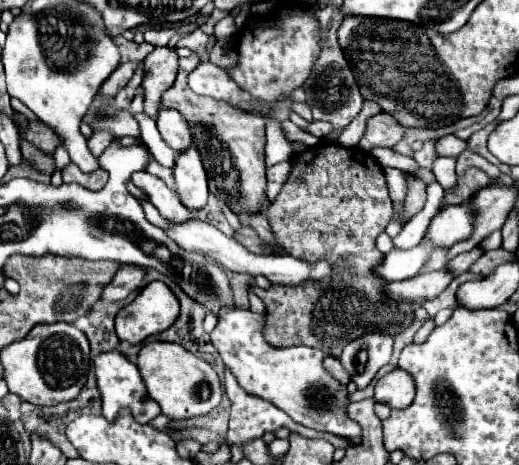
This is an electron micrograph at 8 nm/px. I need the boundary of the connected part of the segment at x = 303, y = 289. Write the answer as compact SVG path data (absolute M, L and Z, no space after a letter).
M326 142L314 148L306 148L292 158L292 170L288 180L282 184L280 194L268 206L268 222L272 232L282 248L290 256L300 260L316 262L320 258L328 258L332 266L336 266L336 274L332 278L320 282L308 282L308 286L272 286L270 290L262 290L254 286L254 292L266 306L268 322L264 336L274 346L316 346L324 350L326 356L340 356L340 350L346 342L366 334L368 330L384 330L390 334L398 334L412 324L414 308L408 304L396 304L390 298L384 298L382 286L386 280L376 278L372 274L372 266L380 262L384 256L376 248L376 236L382 234L394 216L392 200L388 196L388 186L384 178L384 170L378 160L362 150L362 148L344 148L336 142Z

